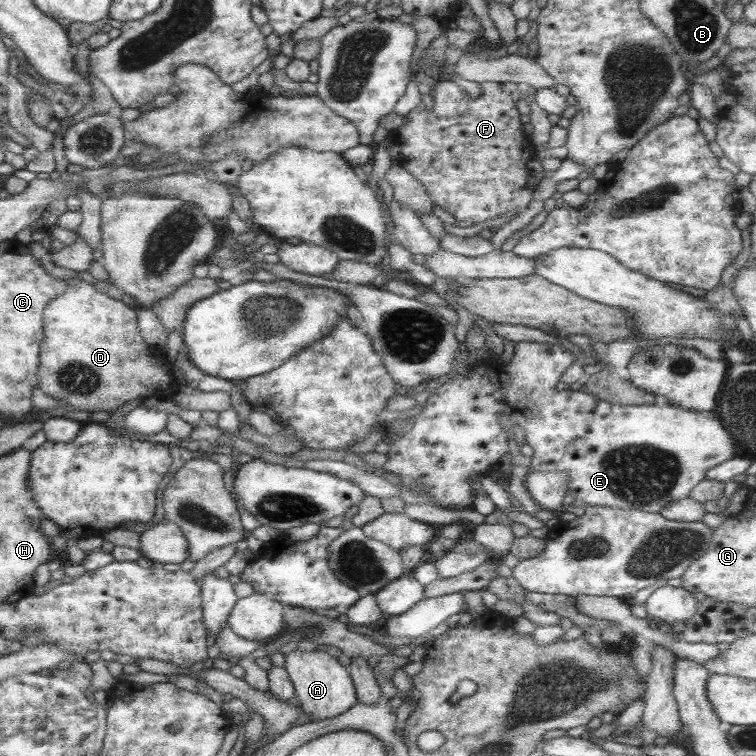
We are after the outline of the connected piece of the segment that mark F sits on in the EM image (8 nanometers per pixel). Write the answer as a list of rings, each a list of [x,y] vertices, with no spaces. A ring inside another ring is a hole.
[[[485,81],[480,84],[480,96],[473,100],[453,82],[437,84],[431,89],[431,109],[425,109],[423,103],[414,107],[404,116],[403,126],[393,131],[394,141],[399,146],[397,156],[400,165],[425,189],[430,201],[449,212],[455,220],[474,224],[513,210],[523,212],[532,200],[533,192],[525,184],[532,173],[525,164],[536,152],[528,136],[522,132],[520,114],[515,108],[515,102],[520,99],[517,85]]]

